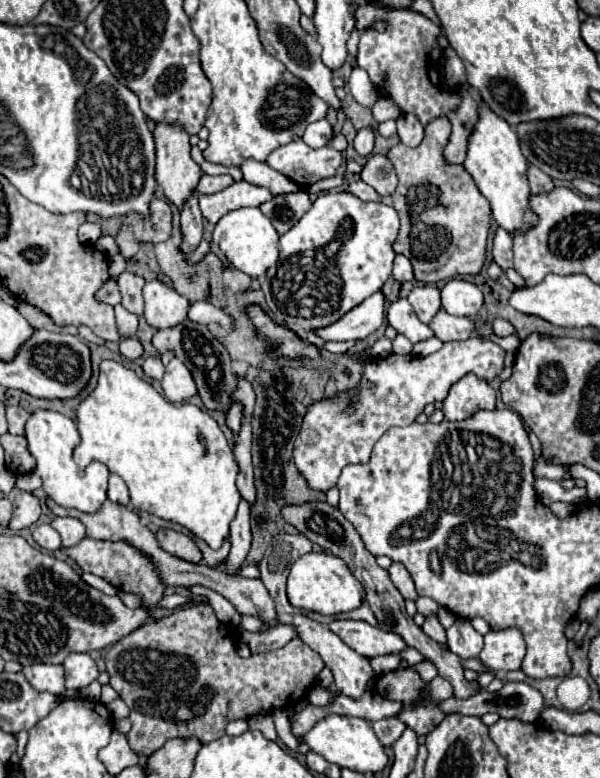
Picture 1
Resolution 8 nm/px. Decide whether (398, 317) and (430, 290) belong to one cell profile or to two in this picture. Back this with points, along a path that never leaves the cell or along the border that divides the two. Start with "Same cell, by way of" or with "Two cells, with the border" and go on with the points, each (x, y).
Two cells, with the border (407, 298), (409, 300), (409, 303), (411, 304), (411, 307), (413, 307), (413, 309), (415, 310), (417, 317), (423, 323), (429, 324)

